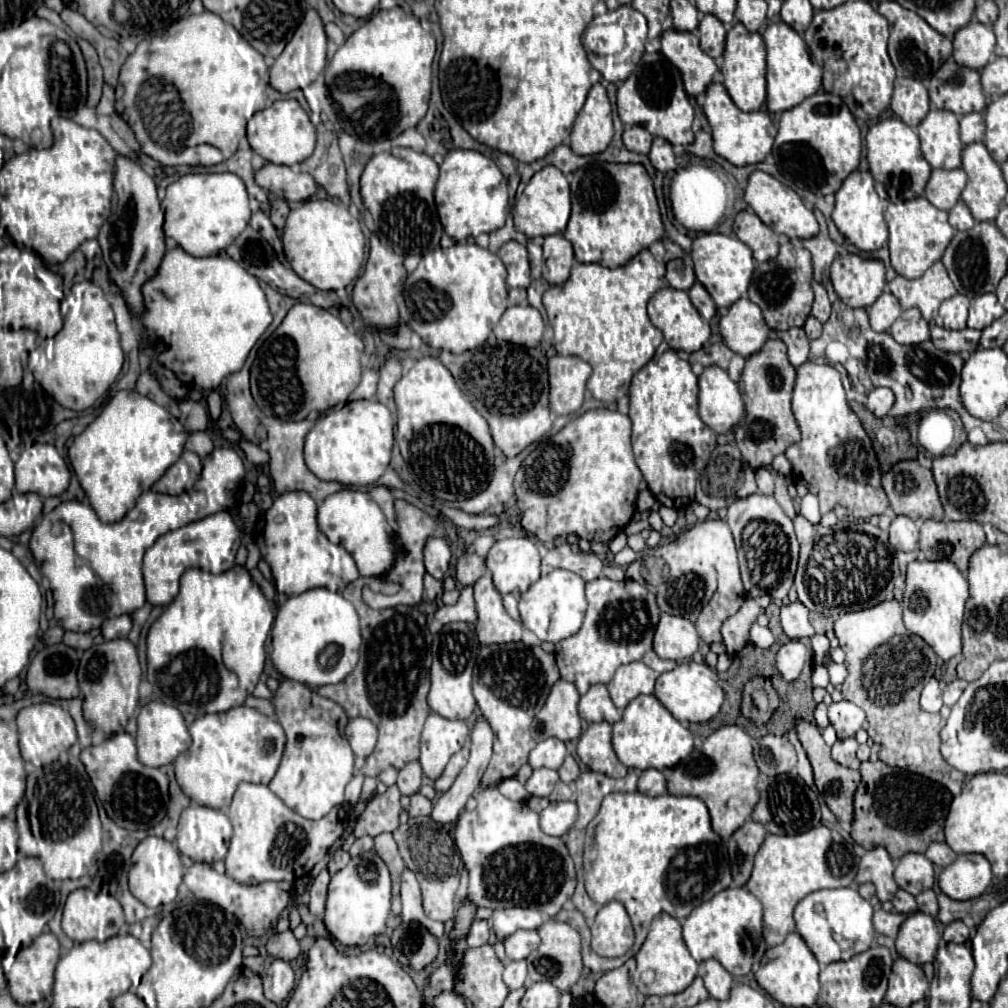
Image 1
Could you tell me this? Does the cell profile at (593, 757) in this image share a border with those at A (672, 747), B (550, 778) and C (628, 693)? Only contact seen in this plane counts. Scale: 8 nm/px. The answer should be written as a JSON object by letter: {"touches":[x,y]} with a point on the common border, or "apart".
{"A":{"touches":[614,750]},"B":"apart","C":"apart"}

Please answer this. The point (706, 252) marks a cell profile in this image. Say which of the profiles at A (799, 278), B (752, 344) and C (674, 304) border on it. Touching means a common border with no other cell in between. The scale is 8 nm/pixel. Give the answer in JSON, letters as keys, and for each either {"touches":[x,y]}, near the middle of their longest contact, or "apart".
{"A":{"touches":[750,279]},"B":{"touches":[733,302]},"C":"apart"}

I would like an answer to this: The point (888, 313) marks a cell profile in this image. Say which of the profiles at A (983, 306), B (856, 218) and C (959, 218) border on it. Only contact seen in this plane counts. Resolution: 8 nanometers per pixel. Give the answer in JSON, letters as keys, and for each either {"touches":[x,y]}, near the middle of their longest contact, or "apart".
{"A":"apart","B":"apart","C":"apart"}

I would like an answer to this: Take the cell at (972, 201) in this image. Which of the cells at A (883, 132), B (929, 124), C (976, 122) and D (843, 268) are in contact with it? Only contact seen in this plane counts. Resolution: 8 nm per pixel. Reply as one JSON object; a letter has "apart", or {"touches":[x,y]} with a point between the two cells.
{"A":"apart","B":{"touches":[960,157]},"C":{"touches":[974,141]},"D":"apart"}

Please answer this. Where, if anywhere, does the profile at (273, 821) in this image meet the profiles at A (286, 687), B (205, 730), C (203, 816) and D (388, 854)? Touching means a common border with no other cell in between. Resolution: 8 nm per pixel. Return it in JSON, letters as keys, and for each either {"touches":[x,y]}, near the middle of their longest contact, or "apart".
{"A":{"touches":[295,810]},"B":{"touches":[243,782]},"C":{"touches":[231,827]},"D":"apart"}

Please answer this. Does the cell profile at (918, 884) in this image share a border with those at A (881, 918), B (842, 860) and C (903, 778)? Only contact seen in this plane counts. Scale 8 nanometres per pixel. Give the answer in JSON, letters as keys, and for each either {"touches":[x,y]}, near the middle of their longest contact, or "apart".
{"A":"apart","B":"apart","C":{"touches":[910,852]}}

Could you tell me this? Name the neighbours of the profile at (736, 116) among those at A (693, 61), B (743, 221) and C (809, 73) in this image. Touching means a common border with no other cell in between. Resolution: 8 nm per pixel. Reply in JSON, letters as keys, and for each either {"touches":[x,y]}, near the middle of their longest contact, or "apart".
{"A":{"touches":[706,88]},"B":"apart","C":{"touches":[767,111]}}

